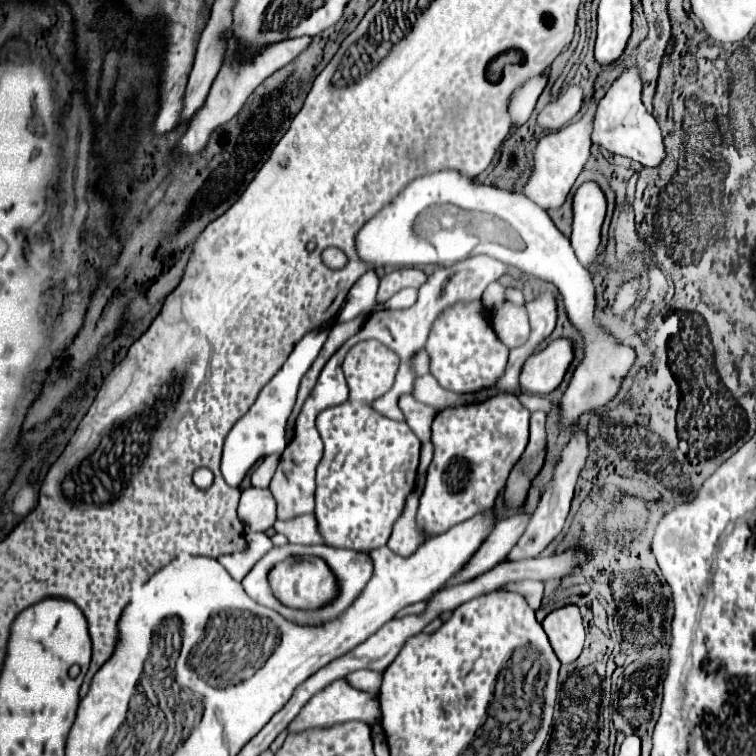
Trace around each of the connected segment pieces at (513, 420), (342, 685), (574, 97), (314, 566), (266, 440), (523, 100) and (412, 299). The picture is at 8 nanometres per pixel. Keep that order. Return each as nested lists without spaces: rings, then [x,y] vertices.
[[[498,395],[484,403],[452,407],[436,415],[432,423],[434,459],[416,513],[416,523],[426,539],[494,505],[510,469],[528,445],[528,423],[530,411],[516,395]]]
[[[338,679],[334,683],[330,683],[328,687],[324,687],[320,693],[316,693],[298,713],[298,717],[288,725],[288,733],[302,733],[308,729],[324,729],[324,727],[332,727],[336,723],[344,723],[344,721],[364,721],[368,725],[376,723],[380,719],[380,709],[378,709],[378,697],[370,695],[366,691],[360,691],[356,687],[352,687],[346,679]]]
[[[572,85],[568,87],[556,101],[548,103],[542,113],[538,115],[538,125],[542,125],[544,129],[562,129],[564,125],[568,125],[576,113],[582,109],[584,103],[584,91],[580,85]]]
[[[290,557],[286,561],[280,561],[268,573],[268,581],[274,597],[278,597],[278,601],[290,609],[320,609],[326,605],[326,601],[334,601],[334,597],[338,597],[338,579],[320,557]]]
[[[324,325],[316,331],[306,333],[294,347],[294,351],[290,353],[288,361],[282,365],[282,369],[278,371],[278,375],[272,377],[272,381],[260,391],[256,403],[250,407],[250,411],[232,427],[232,431],[228,433],[226,441],[224,441],[224,453],[222,453],[222,477],[228,485],[238,487],[242,483],[242,479],[246,477],[246,473],[250,471],[250,467],[258,461],[264,459],[272,453],[282,455],[286,449],[286,423],[288,417],[294,409],[296,403],[296,395],[298,395],[298,387],[300,387],[300,379],[306,375],[306,371],[312,367],[312,363],[316,361],[322,345],[326,343],[330,333],[330,325]]]
[[[540,73],[536,77],[530,77],[526,83],[522,83],[510,97],[508,101],[508,113],[510,113],[510,119],[512,119],[512,125],[514,127],[522,127],[528,117],[532,115],[534,111],[534,105],[540,97],[540,93],[544,91],[548,83],[548,75],[546,73]]]
[[[406,287],[402,291],[398,291],[394,297],[390,297],[384,307],[386,309],[404,309],[404,307],[412,307],[416,303],[416,297],[418,297],[418,289],[414,287]]]

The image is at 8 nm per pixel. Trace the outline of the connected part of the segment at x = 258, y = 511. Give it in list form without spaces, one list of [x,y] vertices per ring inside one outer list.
[[[244,489],[238,515],[276,515],[276,501],[268,489]]]

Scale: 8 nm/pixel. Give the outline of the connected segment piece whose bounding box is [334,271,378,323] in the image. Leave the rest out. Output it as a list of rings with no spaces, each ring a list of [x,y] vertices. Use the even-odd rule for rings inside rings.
[[[366,271],[348,291],[346,303],[340,309],[340,313],[336,315],[334,323],[342,323],[342,321],[352,321],[354,317],[358,317],[364,311],[372,311],[376,305],[376,289],[378,289],[378,277],[374,271]]]

